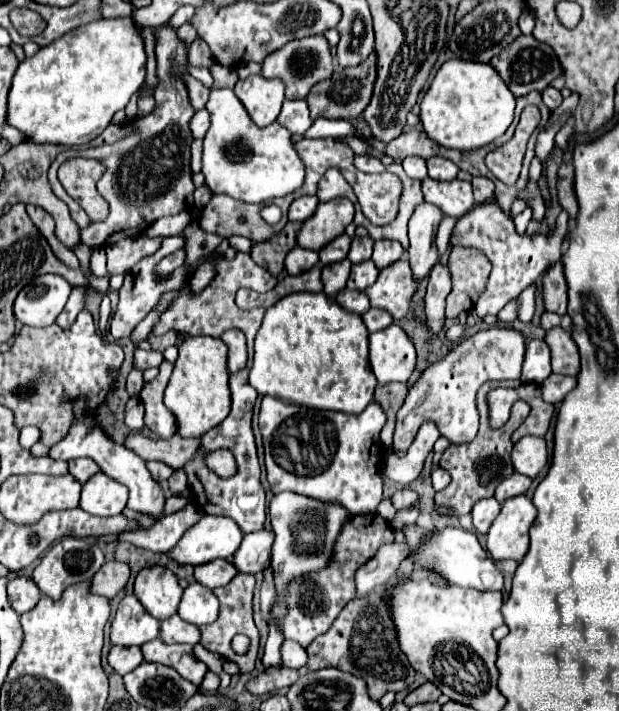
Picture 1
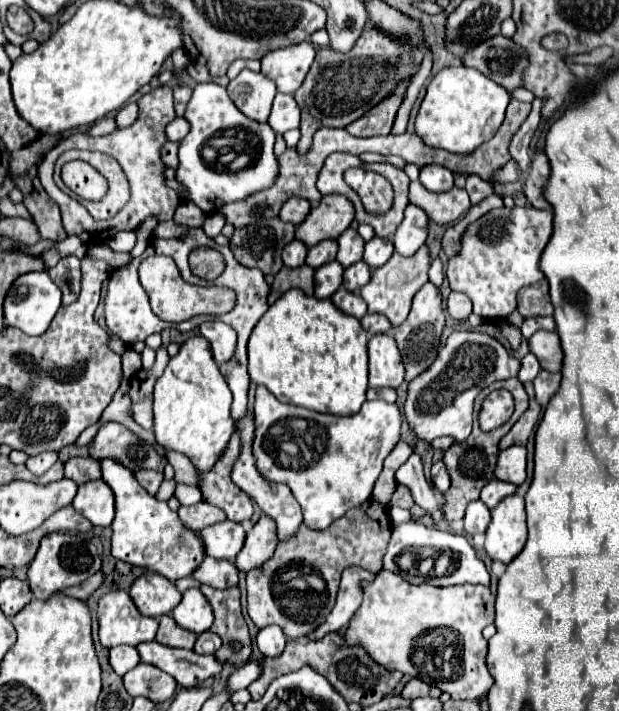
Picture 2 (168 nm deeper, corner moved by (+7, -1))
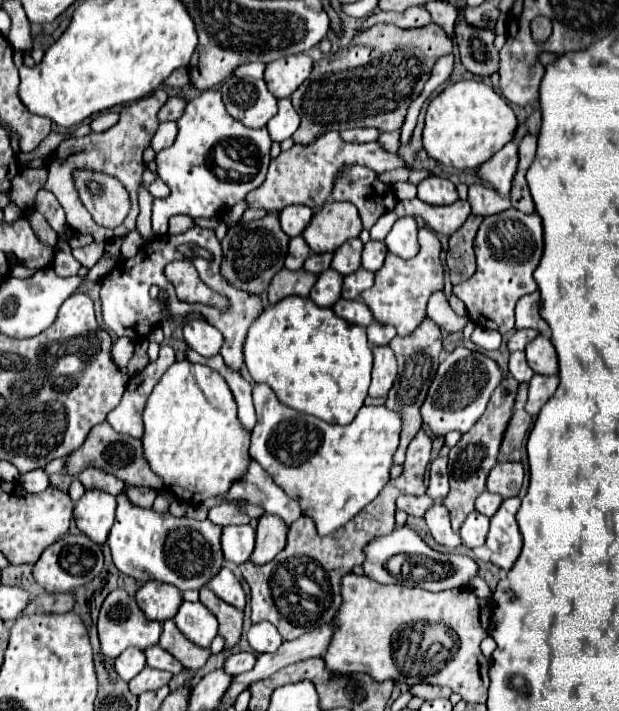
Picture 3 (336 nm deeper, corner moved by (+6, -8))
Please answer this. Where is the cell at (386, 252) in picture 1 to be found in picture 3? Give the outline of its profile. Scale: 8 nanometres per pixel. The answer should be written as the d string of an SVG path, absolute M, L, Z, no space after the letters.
M369 240L363 248L363 268L377 272L383 266L385 256L387 256L387 246L383 242Z

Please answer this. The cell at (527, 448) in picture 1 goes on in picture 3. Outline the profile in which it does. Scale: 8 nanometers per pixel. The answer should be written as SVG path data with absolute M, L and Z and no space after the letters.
M519 462L497 464L487 478L487 490L499 494L501 498L517 496L523 484L523 466Z

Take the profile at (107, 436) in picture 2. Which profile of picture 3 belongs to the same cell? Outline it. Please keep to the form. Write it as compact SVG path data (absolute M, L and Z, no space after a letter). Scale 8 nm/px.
M107 422L93 426L93 430L89 430L89 436L85 438L85 442L77 450L73 450L65 460L65 470L71 476L77 476L79 472L83 472L85 468L91 468L91 466L117 476L119 480L127 482L129 486L147 486L153 490L161 488L161 478L157 478L149 470L149 466L145 466L145 458L141 454L141 442L137 438L115 432Z

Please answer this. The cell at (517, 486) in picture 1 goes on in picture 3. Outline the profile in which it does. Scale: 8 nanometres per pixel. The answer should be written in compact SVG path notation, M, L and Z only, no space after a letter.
M483 492L483 494L475 500L475 510L477 510L477 512L481 512L481 514L485 514L487 518L491 518L491 516L499 510L501 502L503 502L503 498L501 498L499 494Z

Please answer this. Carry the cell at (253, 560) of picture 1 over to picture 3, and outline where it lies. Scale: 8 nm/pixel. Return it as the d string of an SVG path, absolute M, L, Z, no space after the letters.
M263 514L257 524L257 544L251 554L251 562L265 564L271 562L287 544L289 526L273 514Z

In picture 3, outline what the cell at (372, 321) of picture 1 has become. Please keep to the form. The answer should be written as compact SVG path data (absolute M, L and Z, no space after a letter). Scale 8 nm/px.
M373 322L371 326L367 326L367 336L373 346L385 346L395 336L395 330L393 330L393 326L383 326L379 322Z

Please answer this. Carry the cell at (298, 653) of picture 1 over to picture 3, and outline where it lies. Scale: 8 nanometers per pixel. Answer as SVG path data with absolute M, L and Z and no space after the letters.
M261 620L261 622L251 624L251 628L247 632L247 638L249 638L251 648L257 654L277 650L281 646L281 642L283 642L281 640L281 634L277 632L277 628L271 622L267 622L267 620Z

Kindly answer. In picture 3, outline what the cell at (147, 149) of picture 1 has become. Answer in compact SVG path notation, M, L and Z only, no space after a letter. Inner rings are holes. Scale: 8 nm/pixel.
M159 88L151 94L145 96L129 106L125 106L119 114L119 122L115 126L111 126L109 130L101 132L101 134L87 134L83 138L69 138L65 142L61 142L61 146L57 148L57 152L51 156L51 164L49 164L49 178L45 182L45 190L53 192L59 200L59 204L63 206L65 214L67 214L67 224L79 232L79 234L91 234L95 238L95 242L101 240L111 240L113 236L125 236L135 228L135 220L139 216L139 206L137 206L137 188L141 182L141 174L145 170L143 166L143 150L151 144L151 138L159 126L157 122L157 110L165 104L168 94L164 89ZM73 170L91 170L91 172L103 172L103 174L111 174L117 176L119 182L125 186L125 190L129 192L129 200L131 200L131 210L127 214L127 218L113 230L105 230L101 226L97 226L93 222L93 218L85 206L79 200L77 188L73 184Z

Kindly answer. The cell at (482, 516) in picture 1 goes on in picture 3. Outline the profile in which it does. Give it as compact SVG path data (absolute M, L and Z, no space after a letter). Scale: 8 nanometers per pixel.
M471 512L467 516L467 520L463 522L459 534L461 534L461 540L467 548L477 548L477 546L485 544L487 530L489 530L489 518L485 518L479 512Z

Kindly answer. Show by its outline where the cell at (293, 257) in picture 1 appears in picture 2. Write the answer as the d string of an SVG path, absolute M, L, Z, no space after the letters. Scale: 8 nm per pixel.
M294 239L292 243L288 243L282 251L282 261L286 267L300 267L304 265L308 255L308 247L304 243L300 243L298 239Z

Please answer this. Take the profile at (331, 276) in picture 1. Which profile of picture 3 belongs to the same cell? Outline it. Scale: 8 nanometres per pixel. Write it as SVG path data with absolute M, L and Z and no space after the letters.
M329 268L319 274L319 278L311 290L311 300L317 306L331 308L341 298L341 286L343 286L343 276L337 270Z

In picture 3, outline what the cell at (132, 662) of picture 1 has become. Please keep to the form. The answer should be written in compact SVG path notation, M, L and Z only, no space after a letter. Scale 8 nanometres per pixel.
M127 648L115 660L115 670L125 682L135 678L143 668L145 668L145 654L139 648Z

